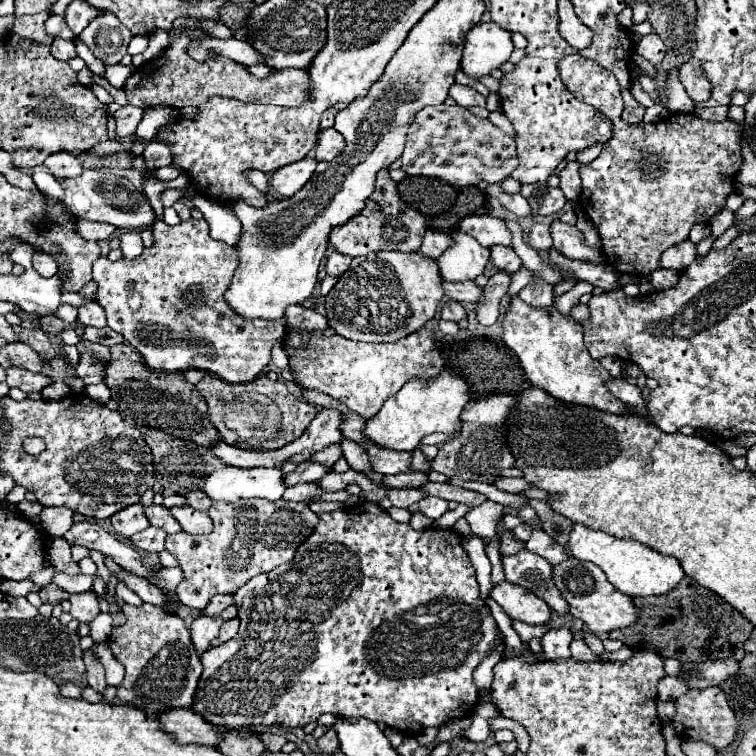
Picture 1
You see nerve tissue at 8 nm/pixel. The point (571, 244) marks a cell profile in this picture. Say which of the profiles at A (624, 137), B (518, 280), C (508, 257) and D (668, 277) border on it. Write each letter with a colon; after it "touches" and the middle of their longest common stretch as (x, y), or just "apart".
A: touches (603, 254)
B: apart
C: apart
D: apart

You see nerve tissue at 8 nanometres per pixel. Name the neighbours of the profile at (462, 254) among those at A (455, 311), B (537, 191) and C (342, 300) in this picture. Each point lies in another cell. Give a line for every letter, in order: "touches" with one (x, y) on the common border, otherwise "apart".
A: apart
B: apart
C: touches (438, 270)

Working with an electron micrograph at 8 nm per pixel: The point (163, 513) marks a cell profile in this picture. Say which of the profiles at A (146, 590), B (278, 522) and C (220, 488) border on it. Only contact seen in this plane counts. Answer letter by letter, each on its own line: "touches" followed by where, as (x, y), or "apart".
A: apart
B: touches (174, 533)
C: apart

